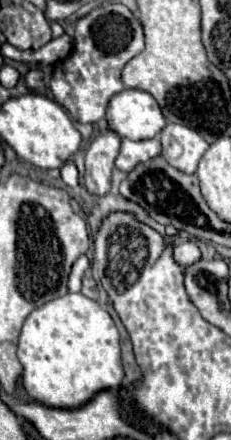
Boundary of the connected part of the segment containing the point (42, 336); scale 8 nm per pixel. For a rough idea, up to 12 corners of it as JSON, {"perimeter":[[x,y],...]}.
{"perimeter":[[81,292],[25,318],[25,392],[79,408],[123,380],[117,326]]}

